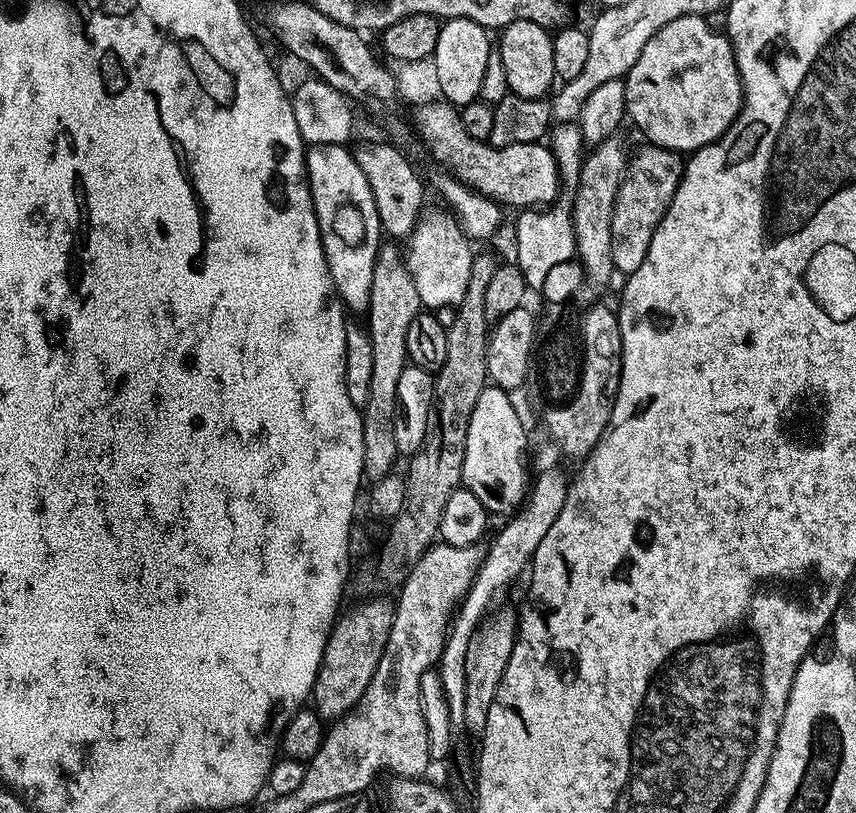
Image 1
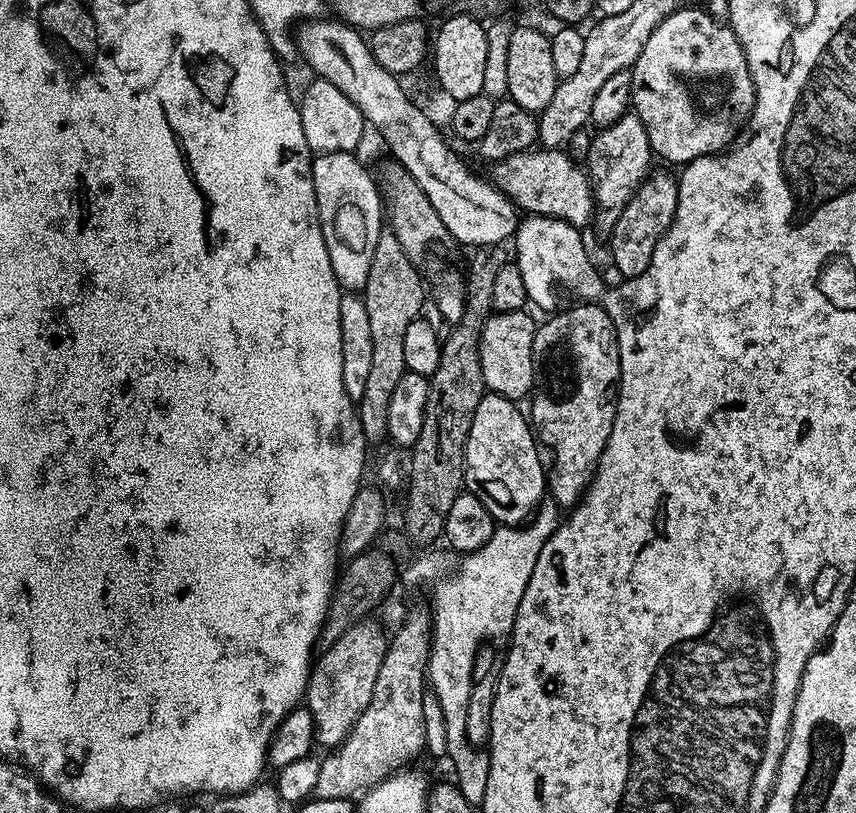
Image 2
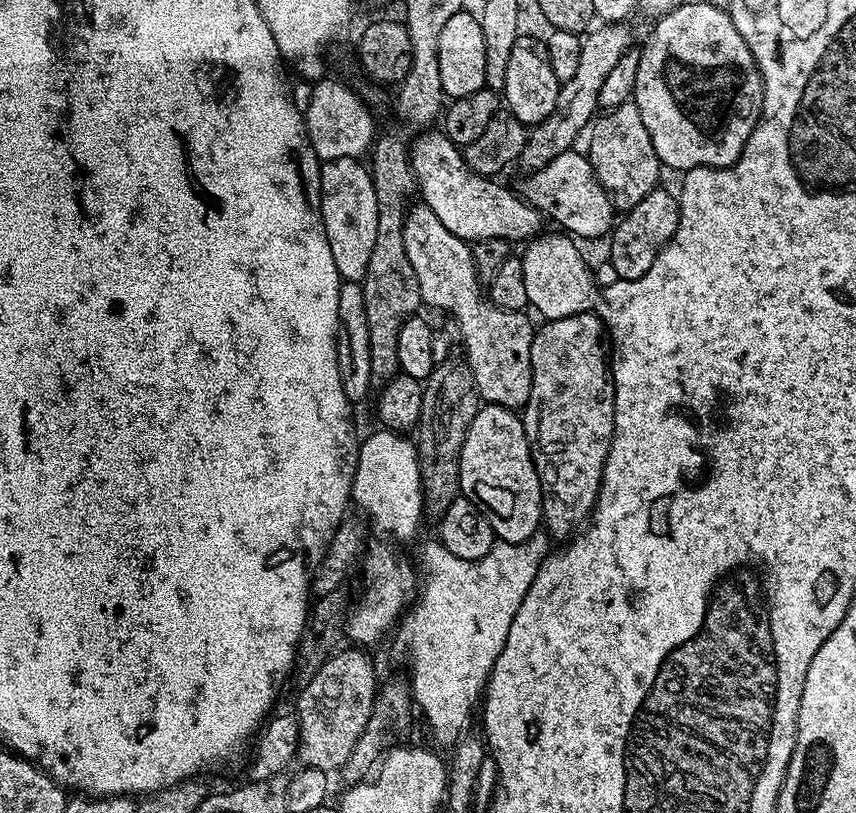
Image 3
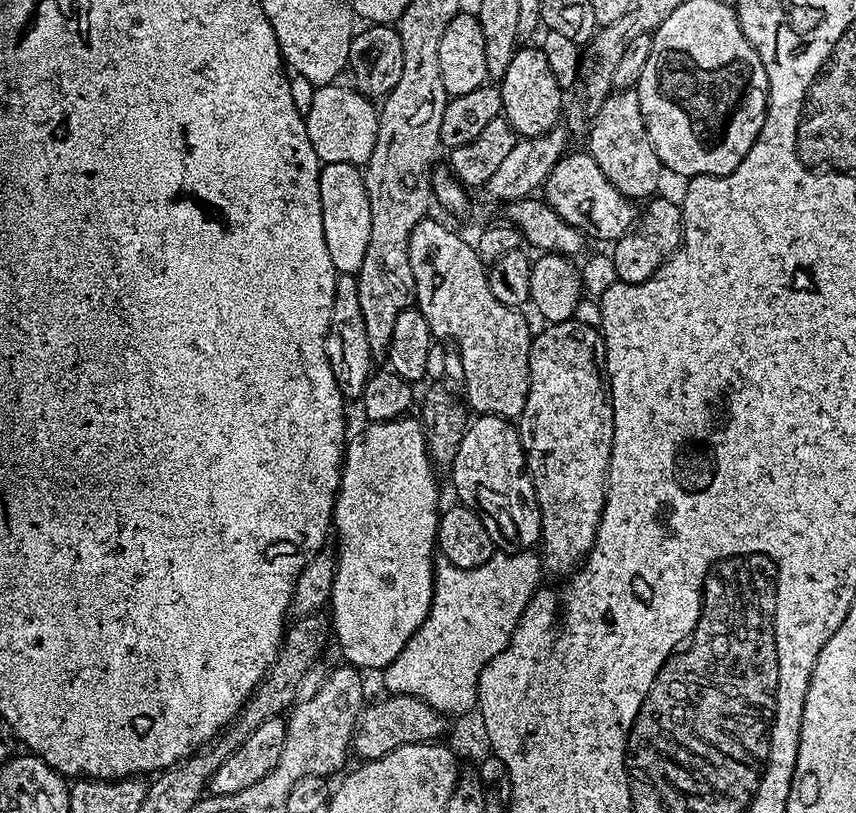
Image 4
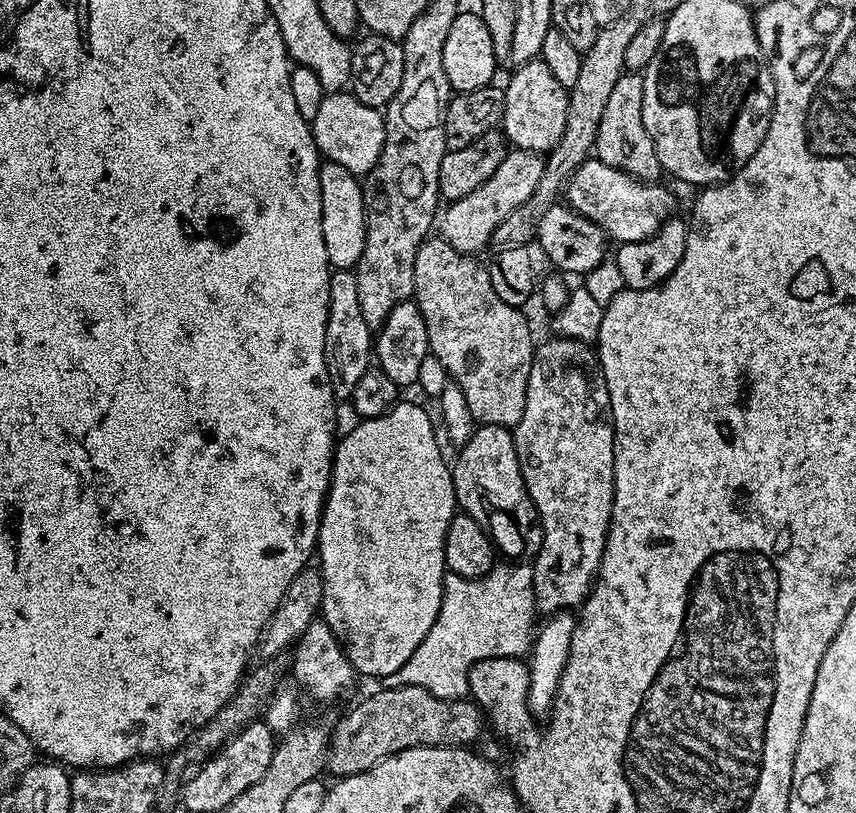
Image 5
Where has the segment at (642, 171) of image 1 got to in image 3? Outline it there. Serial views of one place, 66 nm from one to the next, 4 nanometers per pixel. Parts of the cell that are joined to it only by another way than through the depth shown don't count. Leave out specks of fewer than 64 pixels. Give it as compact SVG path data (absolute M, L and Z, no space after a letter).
M657 186L642 198L642 202L638 202L632 208L627 209L621 216L624 217L621 220L619 217L618 223L611 229L610 241L612 240L612 245L609 246L606 256L618 270L621 280L637 280L642 278L642 274L646 274L646 270L650 270L650 266L654 266L654 258L658 258L660 251L667 246L668 239L676 233L676 227L680 221L680 206L673 193L671 196L664 189L664 186Z

